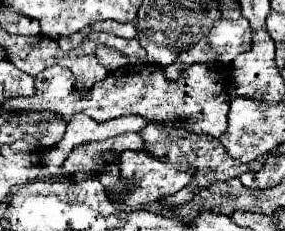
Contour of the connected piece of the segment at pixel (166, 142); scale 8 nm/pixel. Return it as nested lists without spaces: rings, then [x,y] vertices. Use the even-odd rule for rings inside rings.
[[[151,122],[145,128],[141,128],[139,134],[145,142],[145,152],[151,154],[153,158],[159,158],[159,160],[165,160],[165,162],[171,162],[171,164],[179,164],[179,166],[189,166],[189,168],[195,170],[191,182],[185,188],[181,188],[177,194],[165,196],[161,200],[169,208],[179,208],[179,206],[189,204],[189,200],[193,200],[193,196],[201,188],[207,188],[213,182],[235,178],[233,170],[247,172],[245,164],[241,166],[231,156],[225,156],[225,148],[221,148],[221,142],[219,140],[209,140],[209,136],[197,136],[193,132],[185,132],[181,128],[173,128],[173,126],[165,126],[165,124],[157,124],[157,122]]]

